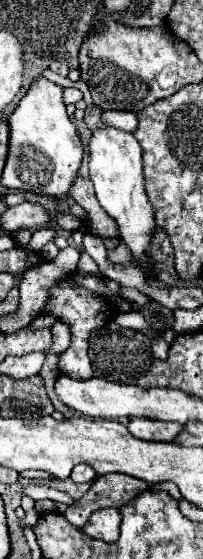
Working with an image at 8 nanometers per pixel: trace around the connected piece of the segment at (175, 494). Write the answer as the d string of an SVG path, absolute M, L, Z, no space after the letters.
M172 482L154 484L150 487L150 489L153 491L165 491L178 501L183 499L183 496L181 495L178 487Z

